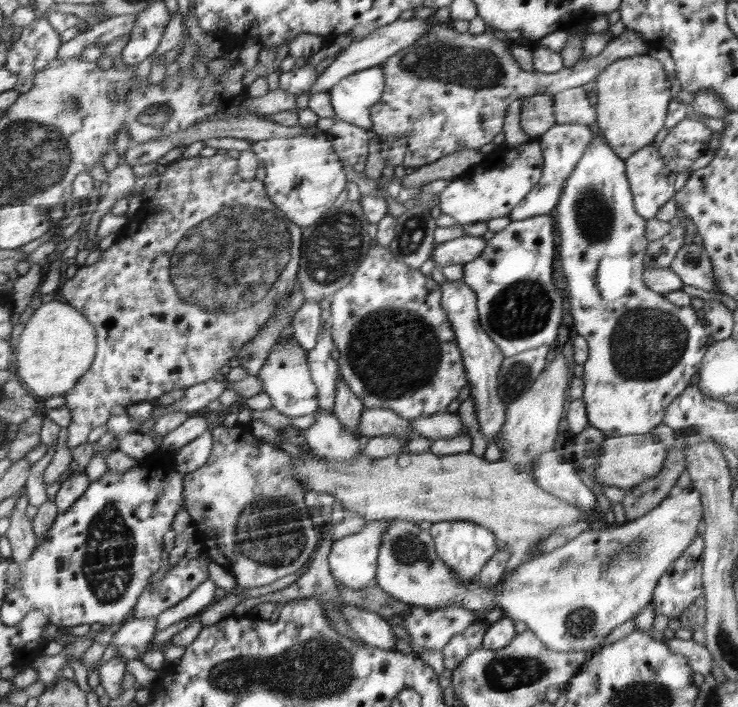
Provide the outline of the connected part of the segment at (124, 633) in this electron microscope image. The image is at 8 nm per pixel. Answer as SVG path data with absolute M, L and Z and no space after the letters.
M129 618L111 642L117 646L119 656L127 660L141 659L152 650L158 623L157 618Z

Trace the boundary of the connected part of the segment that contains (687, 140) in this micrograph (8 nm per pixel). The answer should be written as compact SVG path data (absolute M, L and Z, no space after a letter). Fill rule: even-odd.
M685 119L667 129L664 140L658 144L666 166L675 173L692 172L694 160L708 150L712 132L704 123L694 119Z

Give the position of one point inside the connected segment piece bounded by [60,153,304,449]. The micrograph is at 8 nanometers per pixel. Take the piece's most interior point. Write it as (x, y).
(199, 270)

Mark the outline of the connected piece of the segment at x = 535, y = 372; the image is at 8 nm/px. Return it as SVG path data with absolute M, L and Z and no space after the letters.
M542 345L505 358L498 374L498 397L508 406L534 385L542 369L546 368L546 354L551 346Z

